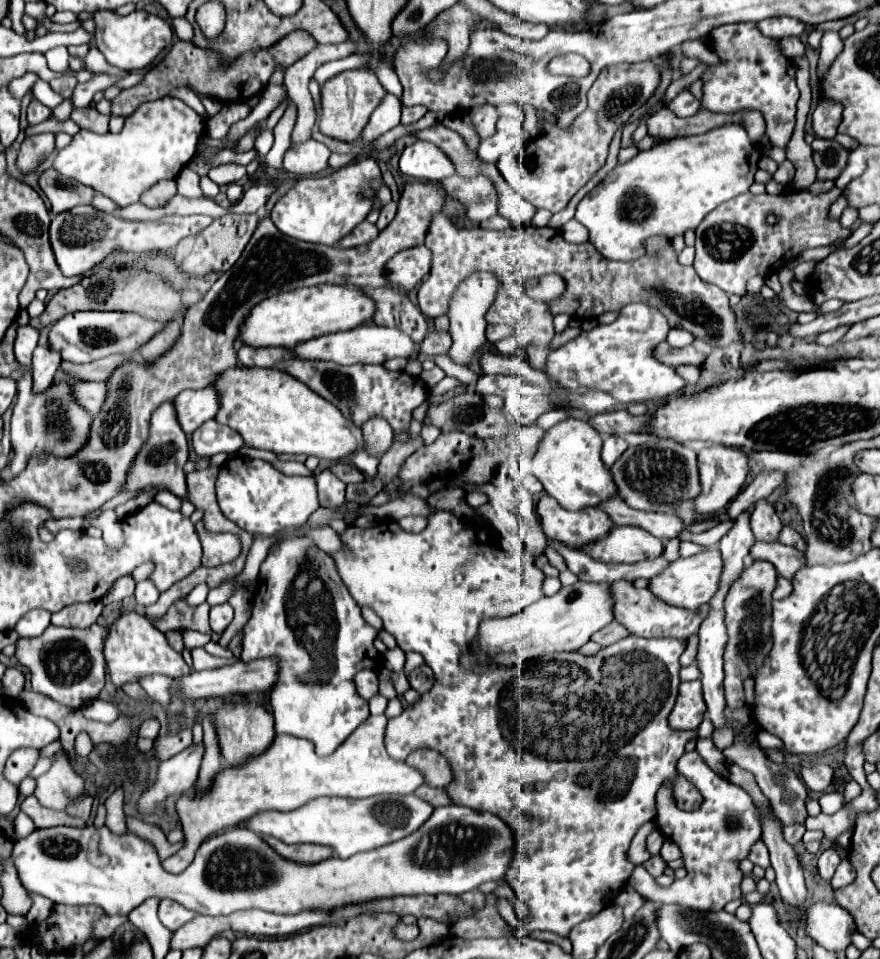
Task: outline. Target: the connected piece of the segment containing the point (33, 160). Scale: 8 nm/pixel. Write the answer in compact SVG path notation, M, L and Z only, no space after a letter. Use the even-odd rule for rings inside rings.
M38 133L26 137L20 149L18 165L24 169L34 169L38 167L54 149L54 133Z

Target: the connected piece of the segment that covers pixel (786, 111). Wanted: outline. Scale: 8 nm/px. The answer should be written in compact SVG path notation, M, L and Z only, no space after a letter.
M756 23L722 25L710 33L710 47L724 61L722 67L710 67L704 75L704 99L702 105L710 111L732 113L738 109L758 109L766 119L766 133L772 145L786 149L794 125L798 87L794 79L792 61L788 61L776 47L774 39L762 37Z

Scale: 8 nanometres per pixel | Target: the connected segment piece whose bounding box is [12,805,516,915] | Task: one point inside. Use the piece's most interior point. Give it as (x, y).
(457, 849)

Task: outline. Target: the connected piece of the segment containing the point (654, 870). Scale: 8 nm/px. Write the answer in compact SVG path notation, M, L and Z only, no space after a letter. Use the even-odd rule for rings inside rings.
M652 855L652 857L644 863L644 867L646 867L646 871L648 871L652 877L658 877L658 875L662 875L662 871L664 871L664 867L666 867L666 861L664 861L660 855Z

